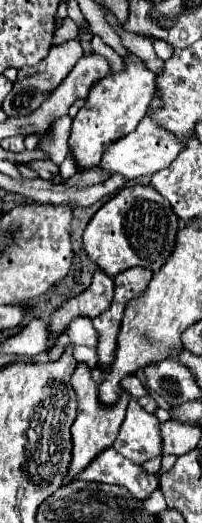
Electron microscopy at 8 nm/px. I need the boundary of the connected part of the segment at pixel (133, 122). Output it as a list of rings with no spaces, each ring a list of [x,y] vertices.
[[[134,56],[124,58],[126,70],[120,74],[110,74],[102,78],[102,82],[96,82],[90,88],[90,94],[86,98],[86,104],[80,108],[76,118],[72,120],[72,132],[70,132],[70,152],[76,160],[78,170],[92,170],[100,166],[104,148],[122,136],[136,130],[138,122],[146,116],[146,108],[154,94],[156,76]]]

